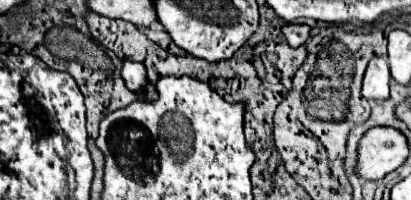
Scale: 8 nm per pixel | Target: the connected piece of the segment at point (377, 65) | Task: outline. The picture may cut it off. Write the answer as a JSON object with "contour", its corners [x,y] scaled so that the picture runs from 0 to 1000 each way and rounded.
{"contour":[[[908,290],[883,380],[883,480],[893,500],[942,500],[946,490],[946,330],[942,290]]]}

